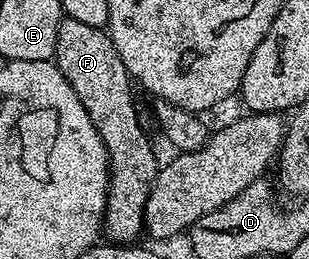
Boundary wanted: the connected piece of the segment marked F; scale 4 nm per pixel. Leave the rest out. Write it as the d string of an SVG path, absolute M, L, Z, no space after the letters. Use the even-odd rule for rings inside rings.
M71 17L60 23L53 60L64 79L68 79L72 91L76 91L80 103L84 103L84 111L88 111L88 119L92 119L110 160L110 191L102 219L105 236L110 236L107 238L114 243L137 242L138 236L144 233L144 211L160 160L142 130L142 121L130 94L131 75L106 29L88 27Z

